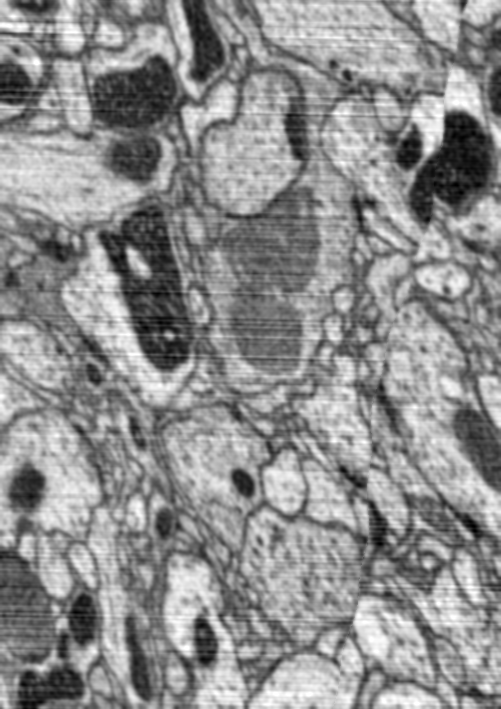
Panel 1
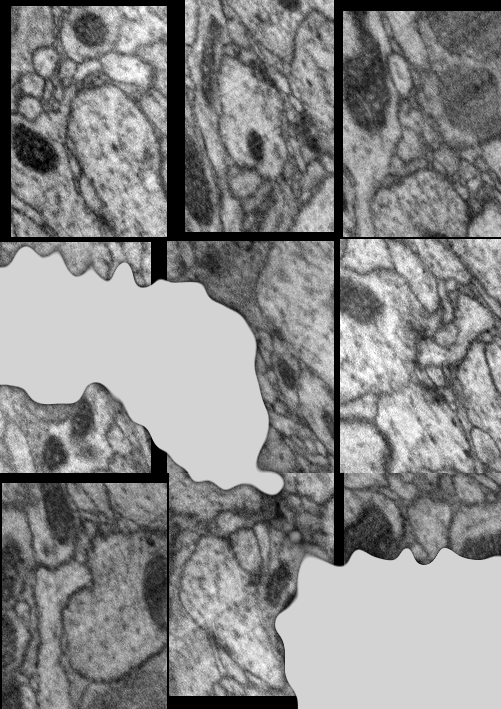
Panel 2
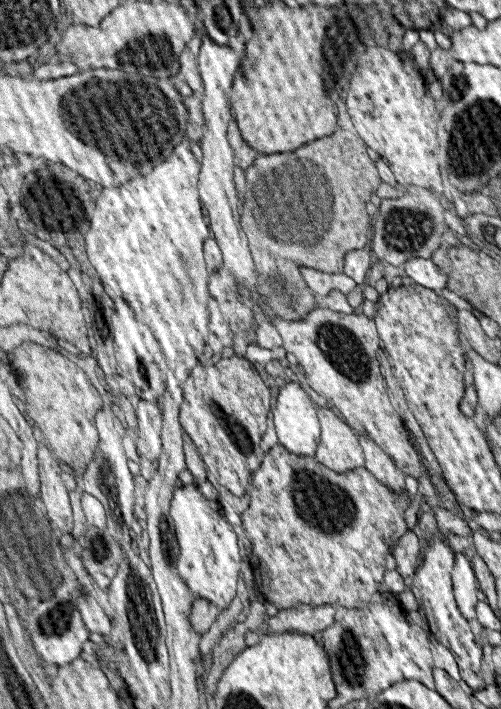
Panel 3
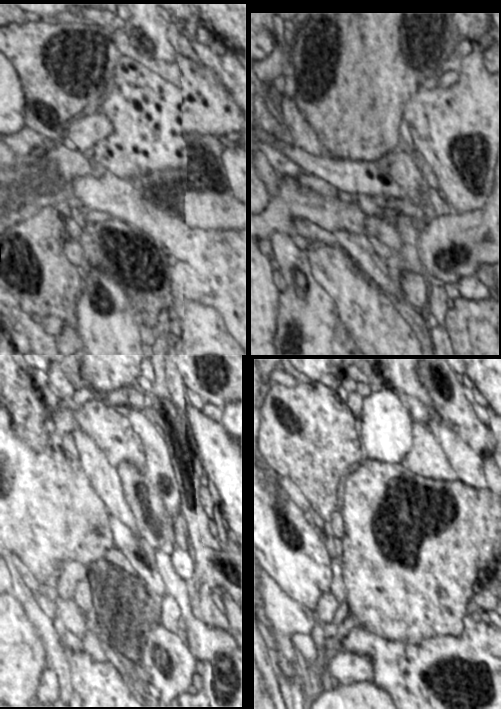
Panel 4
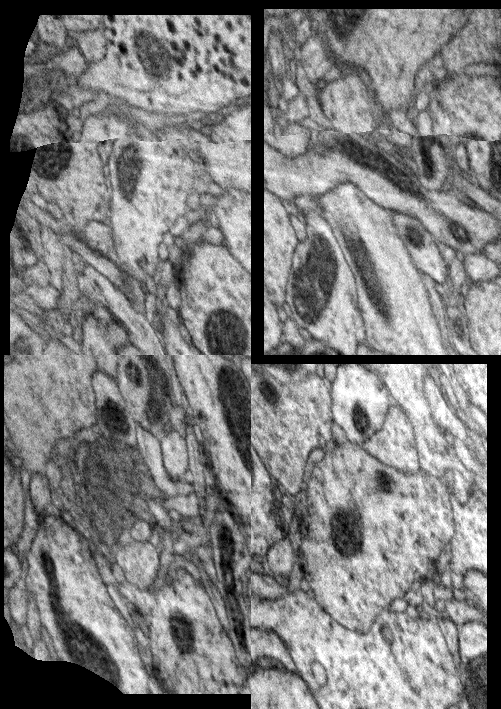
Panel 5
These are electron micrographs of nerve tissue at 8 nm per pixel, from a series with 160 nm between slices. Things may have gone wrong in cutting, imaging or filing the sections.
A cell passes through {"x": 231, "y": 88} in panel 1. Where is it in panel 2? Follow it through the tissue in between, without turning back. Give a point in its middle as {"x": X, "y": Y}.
{"x": 54, "y": 588}

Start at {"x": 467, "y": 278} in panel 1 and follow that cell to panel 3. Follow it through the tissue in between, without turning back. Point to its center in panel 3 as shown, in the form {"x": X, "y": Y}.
{"x": 425, "y": 272}

